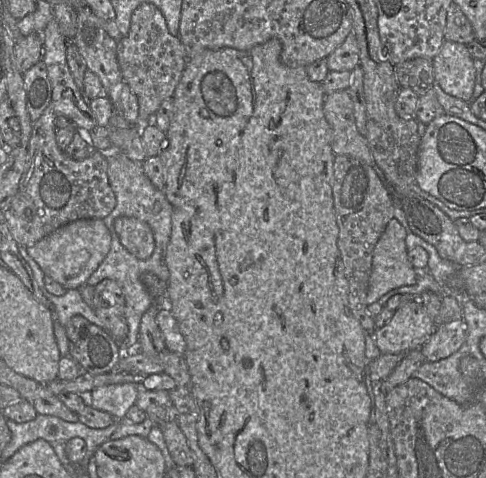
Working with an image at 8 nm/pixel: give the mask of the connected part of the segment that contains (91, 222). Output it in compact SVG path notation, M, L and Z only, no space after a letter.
M78 219L73 222L70 222L68 224L65 224L64 226L58 228L48 236L44 237L37 243L35 243L32 246L27 247L27 251L29 255L37 262L37 264L40 266L40 268L43 270L46 276L51 277L53 280L58 282L60 285L62 285L66 290L70 289L79 289L80 286L85 284L89 277L96 271L96 269L99 267L99 265L103 262L103 260L108 255L109 251L111 249L111 234L109 232L109 229L105 225L103 219Z

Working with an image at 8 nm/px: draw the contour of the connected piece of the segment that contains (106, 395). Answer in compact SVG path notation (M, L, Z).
M133 383L102 386L88 394L87 401L95 409L106 412L115 420L126 417L129 408L136 404L138 388Z

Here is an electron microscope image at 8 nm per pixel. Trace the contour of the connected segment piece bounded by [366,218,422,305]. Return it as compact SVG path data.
M393 218L377 242L372 259L367 305L377 302L389 291L417 283L420 271L413 267L406 248L406 230Z

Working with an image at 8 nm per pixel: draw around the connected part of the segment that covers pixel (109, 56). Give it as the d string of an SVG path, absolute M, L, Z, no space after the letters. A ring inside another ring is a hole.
M84 4L76 11L77 31L73 38L87 69L100 79L105 92L123 82L116 58L116 43L101 26L98 17Z

